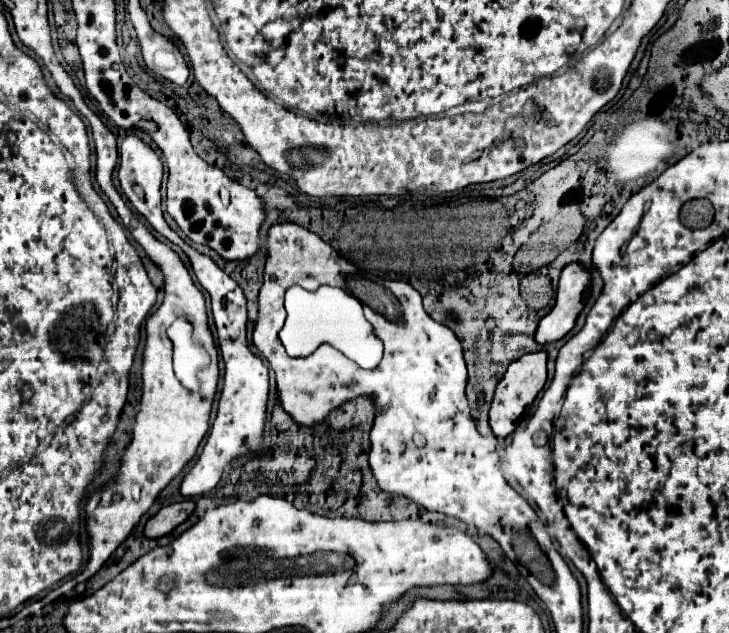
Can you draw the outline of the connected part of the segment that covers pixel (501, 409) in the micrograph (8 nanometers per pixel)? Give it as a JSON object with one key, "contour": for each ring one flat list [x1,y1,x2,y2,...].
{"contour":[[546,352,524,354,522,358,518,358,508,366,504,378,496,388,496,394,490,406,490,426,498,438,506,438,510,432,514,432,526,406,534,402,534,398,544,388,544,384,546,384]]}

